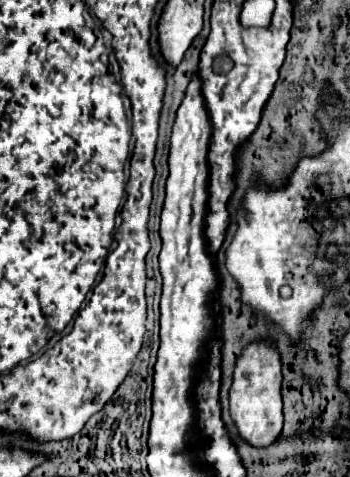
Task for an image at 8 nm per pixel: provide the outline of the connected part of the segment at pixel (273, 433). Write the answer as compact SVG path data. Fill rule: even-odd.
M266 342L250 344L236 362L234 382L230 388L230 416L240 438L252 448L268 448L282 432L282 372L280 356Z

